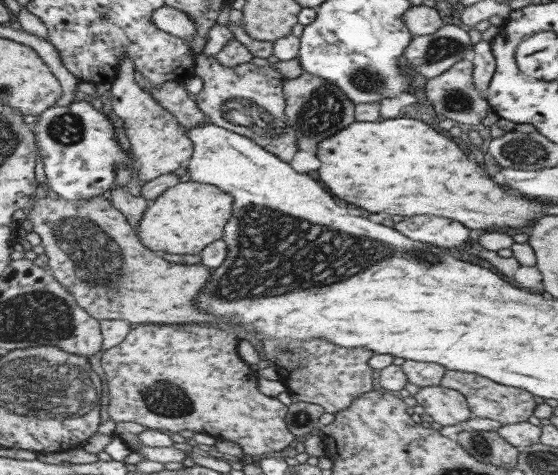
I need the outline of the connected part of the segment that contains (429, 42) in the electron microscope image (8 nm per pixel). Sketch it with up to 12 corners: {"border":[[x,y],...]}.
{"border":[[451,24],[413,37],[403,66],[427,79],[474,55]]}

